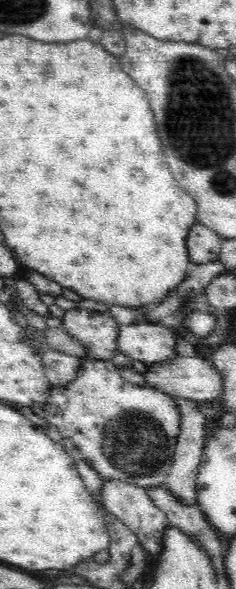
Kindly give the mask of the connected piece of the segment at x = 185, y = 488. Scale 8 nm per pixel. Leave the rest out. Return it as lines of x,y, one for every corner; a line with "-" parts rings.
172,396
172,399
174,399
174,403
180,408
180,434
176,442
172,466
168,470
168,475
163,485
169,489
169,492
174,497
178,497
183,504
194,506
197,505
196,478
198,477
203,448
205,446
206,432
204,430
204,422
206,422
206,419
204,413
197,406
195,409
186,406
188,398

